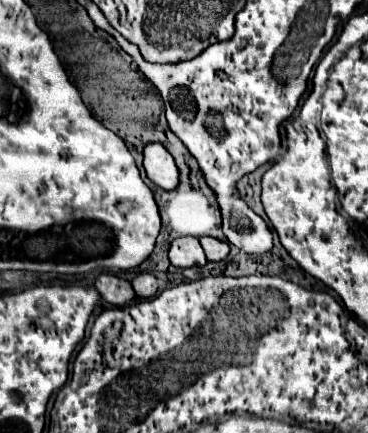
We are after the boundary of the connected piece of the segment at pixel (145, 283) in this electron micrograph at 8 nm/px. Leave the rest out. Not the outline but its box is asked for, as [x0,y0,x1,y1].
[131,274,157,298]

